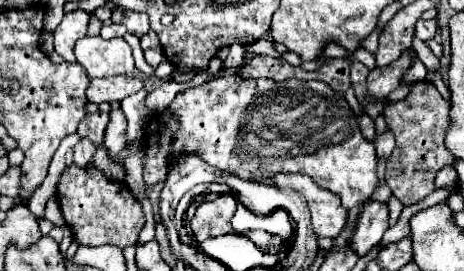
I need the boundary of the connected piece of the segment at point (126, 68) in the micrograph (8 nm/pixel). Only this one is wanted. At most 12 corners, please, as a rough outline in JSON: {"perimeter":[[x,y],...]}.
{"perimeter":[[85,36],[75,56],[89,78],[135,74],[123,38]]}

